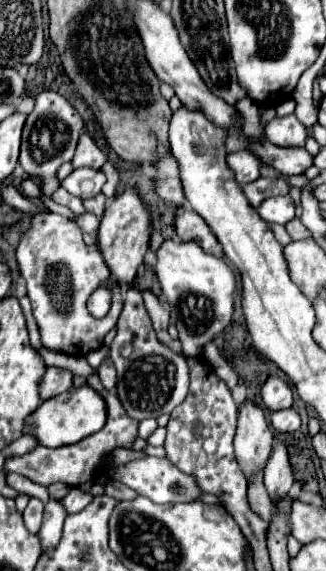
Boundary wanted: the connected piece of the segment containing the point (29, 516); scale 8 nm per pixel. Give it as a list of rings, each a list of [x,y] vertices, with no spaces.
[[[31,498],[29,504],[27,504],[27,508],[23,510],[25,526],[27,526],[33,534],[39,534],[41,518],[43,518],[43,508],[45,508],[45,504],[43,504],[39,498]]]

